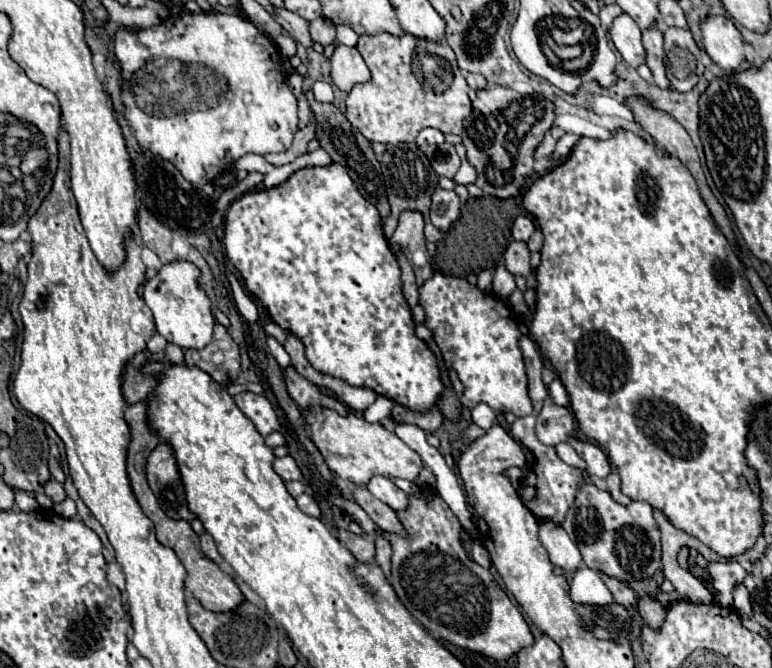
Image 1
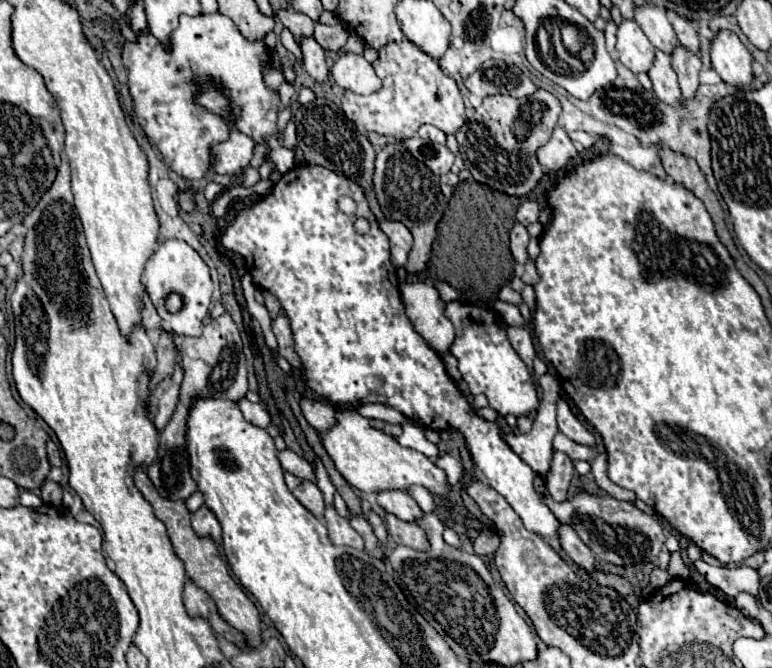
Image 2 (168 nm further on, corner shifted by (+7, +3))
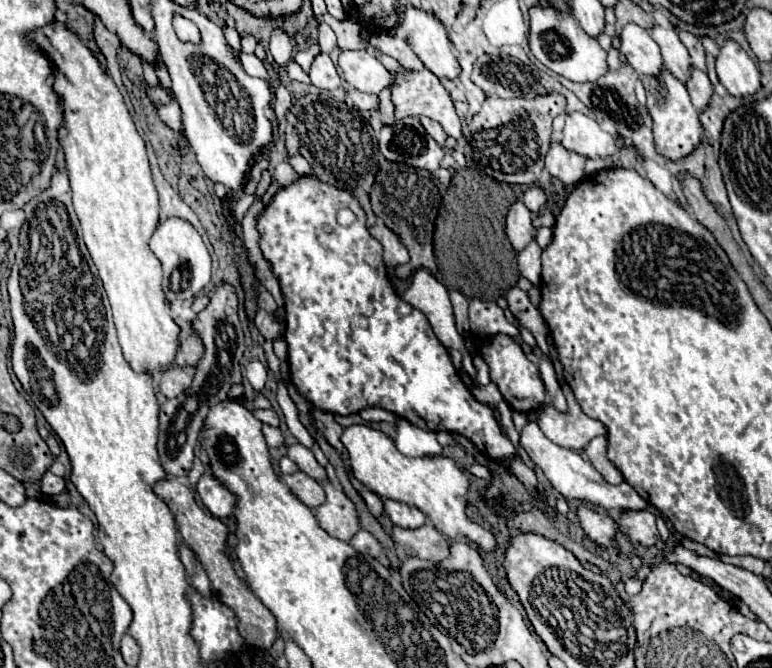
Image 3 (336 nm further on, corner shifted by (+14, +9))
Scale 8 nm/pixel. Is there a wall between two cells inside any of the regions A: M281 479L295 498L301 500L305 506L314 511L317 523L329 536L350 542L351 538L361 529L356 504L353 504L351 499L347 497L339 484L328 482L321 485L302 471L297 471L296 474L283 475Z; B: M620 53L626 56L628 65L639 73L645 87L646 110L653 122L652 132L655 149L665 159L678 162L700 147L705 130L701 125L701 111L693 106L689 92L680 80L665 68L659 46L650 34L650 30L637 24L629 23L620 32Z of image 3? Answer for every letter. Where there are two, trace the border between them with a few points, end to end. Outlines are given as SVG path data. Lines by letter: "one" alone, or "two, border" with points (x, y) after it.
A: two, border (322, 484), (325, 498), (313, 510)
B: two, border (665, 68), (658, 75), (644, 74), (640, 77)

